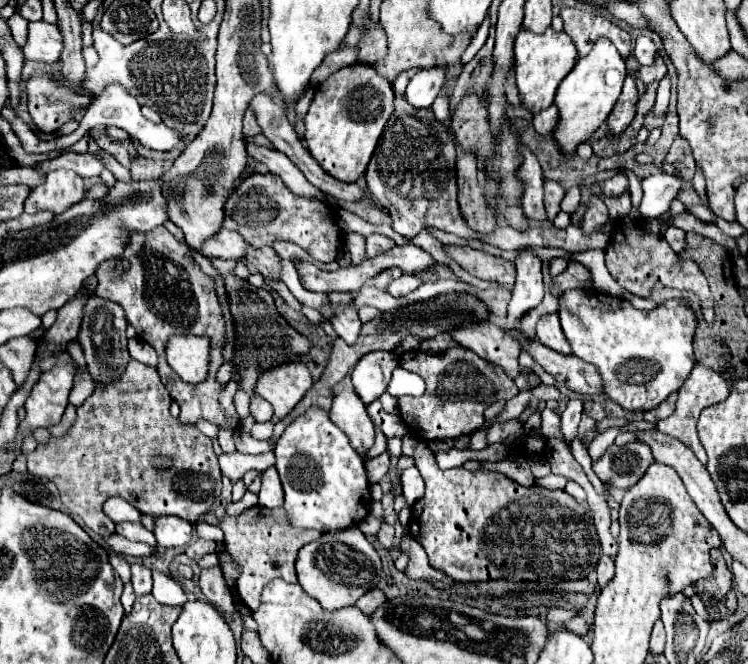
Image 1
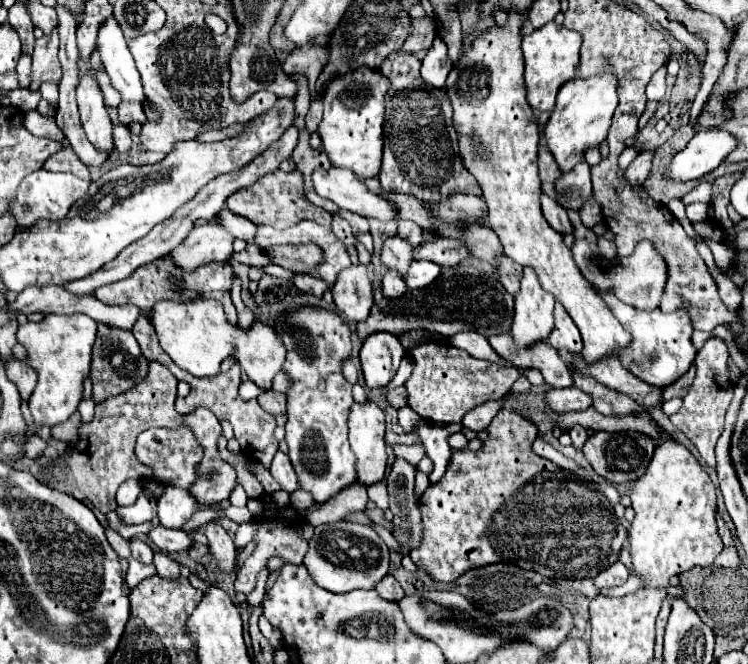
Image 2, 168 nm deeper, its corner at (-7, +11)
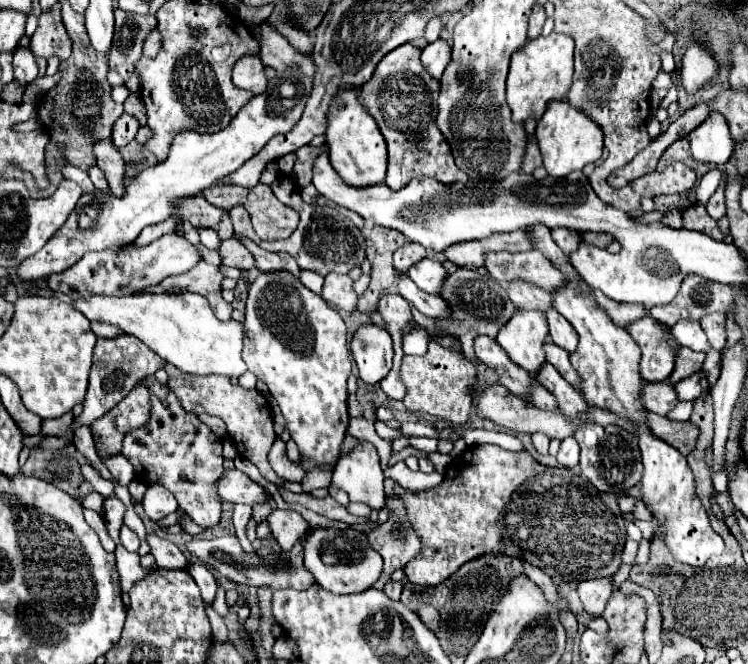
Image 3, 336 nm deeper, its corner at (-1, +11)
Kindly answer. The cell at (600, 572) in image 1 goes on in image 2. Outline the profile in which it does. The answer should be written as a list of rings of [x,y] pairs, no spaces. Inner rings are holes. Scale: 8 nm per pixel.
[[[615,561],[611,567],[607,567],[605,571],[601,571],[595,577],[595,585],[597,587],[615,587],[615,585],[623,585],[629,579],[629,571],[621,561]]]

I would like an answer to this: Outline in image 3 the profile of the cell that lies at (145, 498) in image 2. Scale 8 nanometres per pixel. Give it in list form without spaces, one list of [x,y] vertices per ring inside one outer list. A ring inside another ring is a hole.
[[[105,497],[103,499],[103,519],[109,531],[109,537],[119,545],[119,527],[123,525],[123,515],[125,515],[125,505],[115,497]]]

